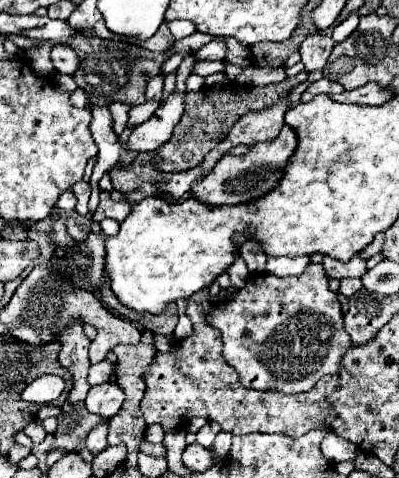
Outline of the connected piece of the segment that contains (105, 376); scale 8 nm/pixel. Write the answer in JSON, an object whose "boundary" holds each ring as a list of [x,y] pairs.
{"boundary":[[[103,360],[103,362],[89,366],[89,376],[87,376],[89,386],[109,382],[109,378],[111,378],[111,362],[109,360]]]}

